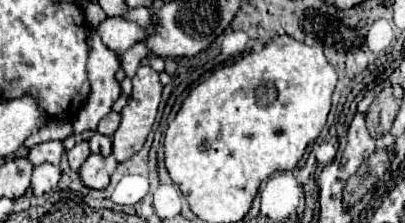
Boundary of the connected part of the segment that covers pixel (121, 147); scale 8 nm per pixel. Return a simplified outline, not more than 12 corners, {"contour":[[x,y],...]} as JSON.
{"contour":[[140,66],[132,96],[114,132],[118,162],[146,142],[158,114],[163,85],[158,72]]}

